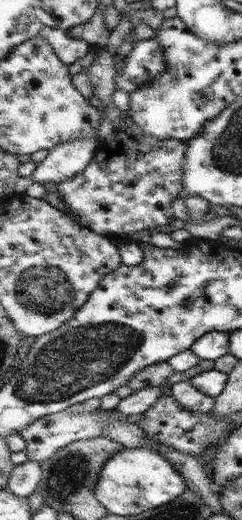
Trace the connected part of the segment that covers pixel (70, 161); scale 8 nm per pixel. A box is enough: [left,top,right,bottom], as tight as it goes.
[31,135,100,183]

